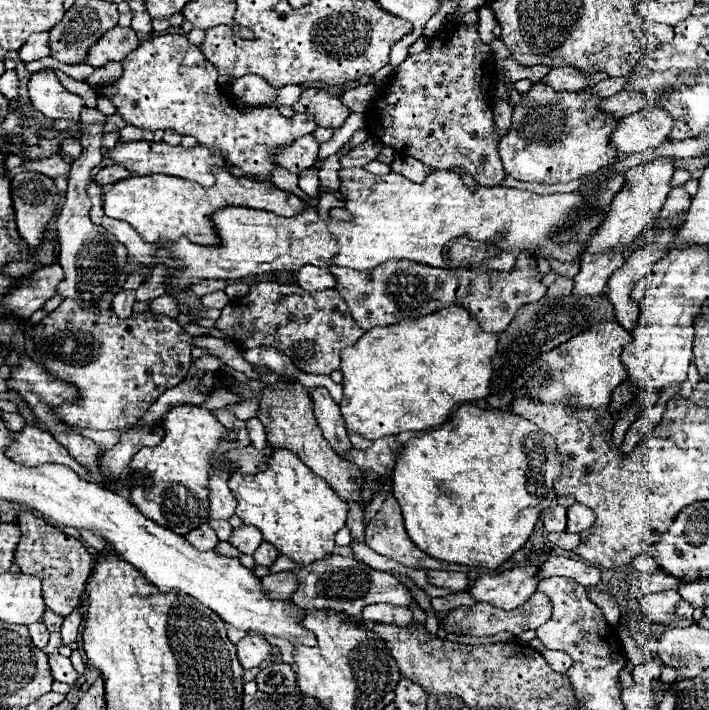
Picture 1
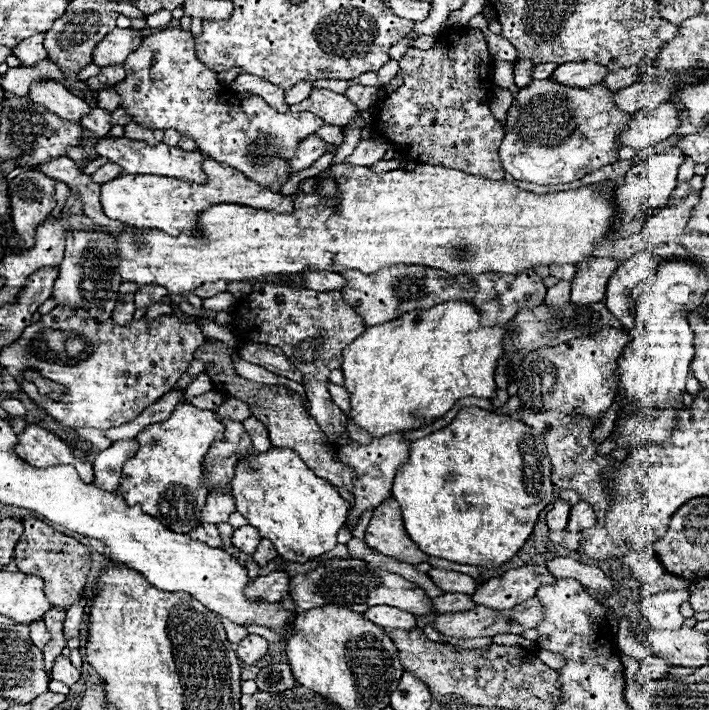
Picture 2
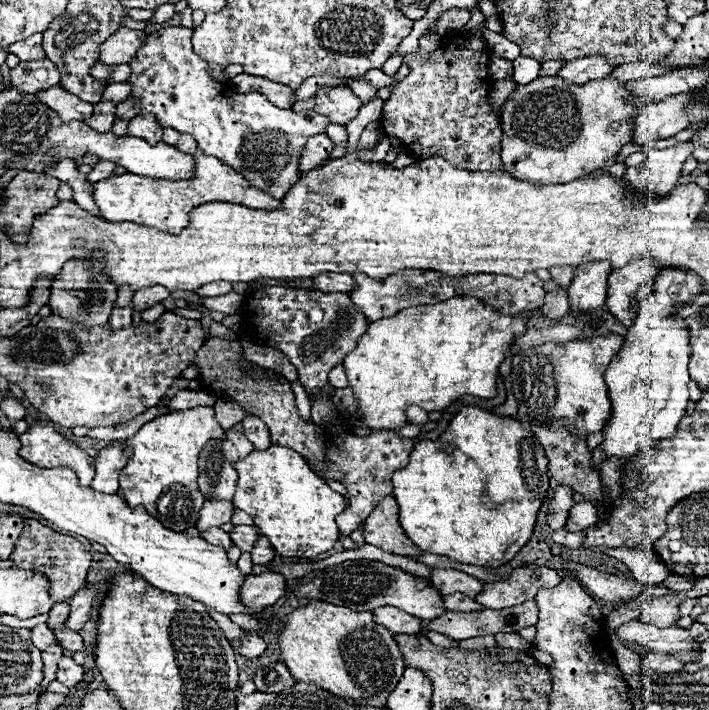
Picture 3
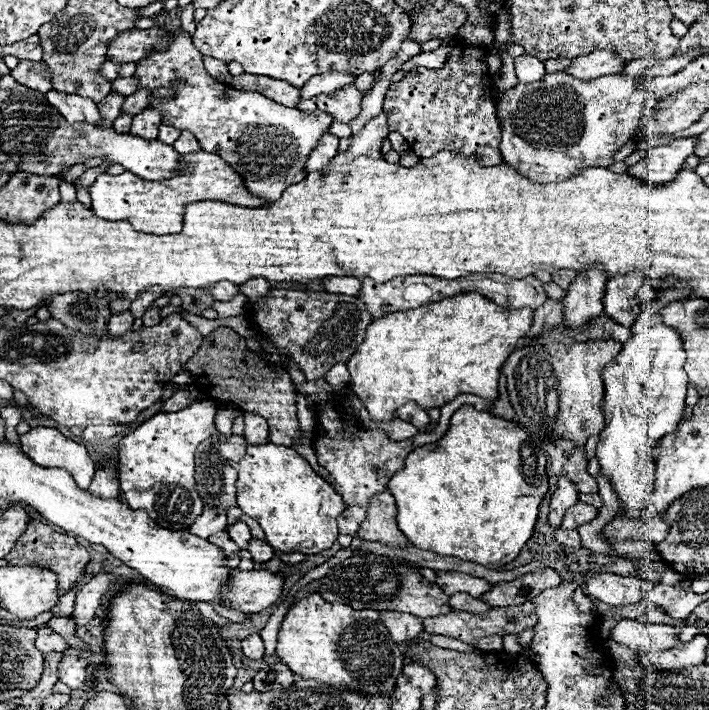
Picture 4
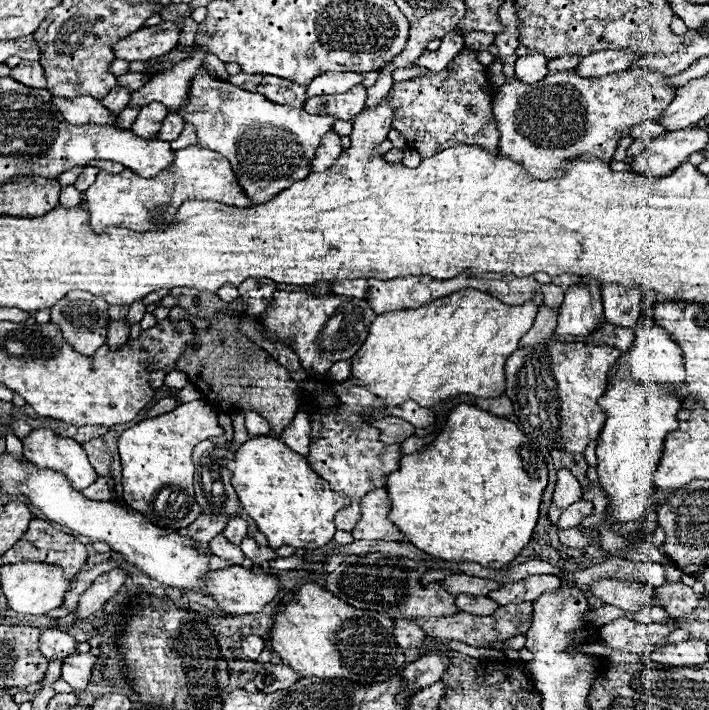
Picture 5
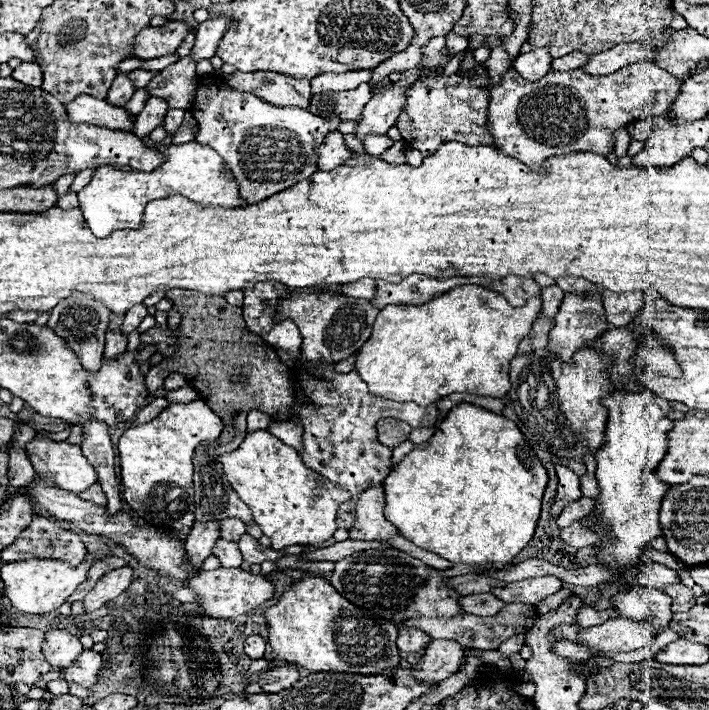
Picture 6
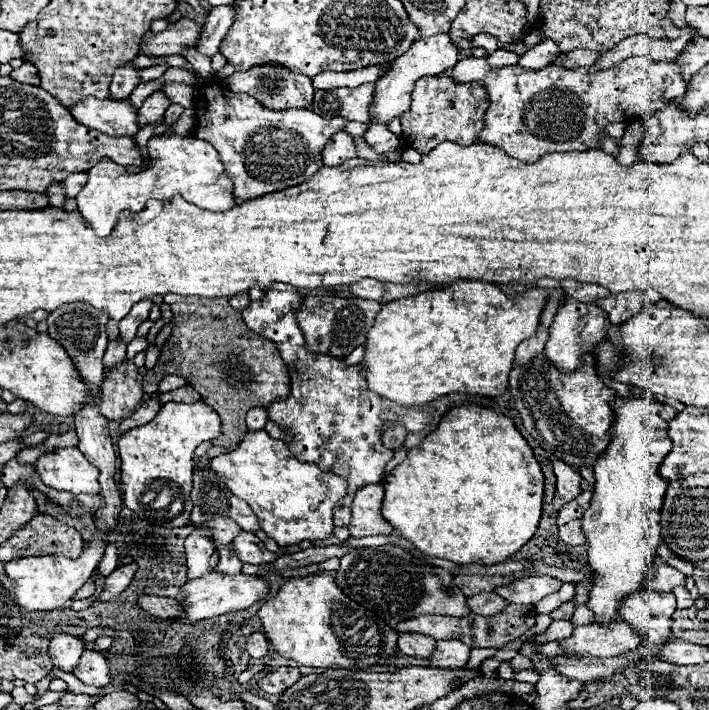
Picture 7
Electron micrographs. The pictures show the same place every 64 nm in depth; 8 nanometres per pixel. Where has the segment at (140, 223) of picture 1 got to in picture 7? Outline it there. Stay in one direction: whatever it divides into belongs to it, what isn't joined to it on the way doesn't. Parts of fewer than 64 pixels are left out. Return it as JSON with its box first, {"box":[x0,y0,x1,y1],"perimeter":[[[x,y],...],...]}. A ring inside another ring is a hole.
{"box":[76,132,236,236],"perimeter":[[[166,132],[162,136],[152,136],[148,140],[148,152],[150,166],[138,174],[128,172],[124,166],[114,164],[108,158],[102,158],[86,170],[88,180],[76,196],[76,204],[78,212],[90,222],[98,236],[108,236],[112,232],[120,212],[140,212],[144,210],[148,200],[170,202],[174,196],[182,196],[184,200],[210,212],[230,210],[236,204],[220,156],[208,142],[190,136],[180,138],[174,132]]]}

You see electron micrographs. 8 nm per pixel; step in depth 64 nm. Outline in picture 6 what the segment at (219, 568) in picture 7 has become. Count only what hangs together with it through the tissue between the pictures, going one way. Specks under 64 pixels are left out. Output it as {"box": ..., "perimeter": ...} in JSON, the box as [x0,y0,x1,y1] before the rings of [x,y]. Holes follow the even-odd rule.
{"box":[214,538,242,568],"perimeter":[[[222,538],[214,544],[214,554],[218,556],[222,568],[240,568],[242,564],[242,554],[238,552],[238,544],[230,544]]]}

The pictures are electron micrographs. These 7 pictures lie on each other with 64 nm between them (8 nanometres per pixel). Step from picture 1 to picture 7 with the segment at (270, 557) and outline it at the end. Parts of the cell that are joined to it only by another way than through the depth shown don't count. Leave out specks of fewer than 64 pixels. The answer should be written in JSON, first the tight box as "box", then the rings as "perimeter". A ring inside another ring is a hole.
{"box":[230,532,278,564],"perimeter":[[[240,532],[230,542],[230,546],[244,564],[264,564],[264,562],[274,562],[278,558],[278,554],[266,550],[262,540],[258,540],[252,532]]]}

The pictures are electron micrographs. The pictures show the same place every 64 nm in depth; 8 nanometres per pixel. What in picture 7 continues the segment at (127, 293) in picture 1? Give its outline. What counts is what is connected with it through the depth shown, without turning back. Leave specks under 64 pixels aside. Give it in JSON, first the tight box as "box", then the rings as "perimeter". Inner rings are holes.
{"box":[104,340,126,370],"perimeter":[[[122,340],[110,342],[106,348],[106,354],[104,354],[106,370],[112,370],[114,366],[118,366],[122,362],[126,362],[126,344],[122,344]]]}

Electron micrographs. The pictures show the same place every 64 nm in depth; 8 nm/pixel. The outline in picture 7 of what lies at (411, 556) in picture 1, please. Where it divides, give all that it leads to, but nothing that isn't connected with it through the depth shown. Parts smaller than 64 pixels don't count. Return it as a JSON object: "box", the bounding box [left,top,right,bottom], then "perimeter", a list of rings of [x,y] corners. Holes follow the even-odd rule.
{"box":[350,484,392,538],"perimeter":[[[366,484],[356,490],[352,500],[352,520],[350,520],[350,536],[362,538],[372,534],[392,534],[392,526],[382,518],[380,506],[384,500],[382,484]]]}

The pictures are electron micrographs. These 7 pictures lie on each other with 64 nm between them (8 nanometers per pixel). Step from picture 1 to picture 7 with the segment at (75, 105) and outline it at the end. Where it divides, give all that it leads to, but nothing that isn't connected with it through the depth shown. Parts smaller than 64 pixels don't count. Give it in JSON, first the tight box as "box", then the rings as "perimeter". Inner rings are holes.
{"box":[70,98,138,138],"perimeter":[[[86,98],[80,100],[70,112],[80,124],[112,138],[134,136],[138,132],[136,108],[130,104],[130,100]]]}

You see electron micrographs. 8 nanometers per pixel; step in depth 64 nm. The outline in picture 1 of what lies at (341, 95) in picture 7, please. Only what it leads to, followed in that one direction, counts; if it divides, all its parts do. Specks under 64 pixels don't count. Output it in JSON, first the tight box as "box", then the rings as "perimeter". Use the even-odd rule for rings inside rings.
{"box":[292,88,352,128],"perimeter":[[[308,88],[306,96],[292,106],[294,112],[312,114],[318,120],[320,128],[340,128],[344,120],[352,114],[348,106],[340,102],[338,96],[332,96],[318,88]]]}

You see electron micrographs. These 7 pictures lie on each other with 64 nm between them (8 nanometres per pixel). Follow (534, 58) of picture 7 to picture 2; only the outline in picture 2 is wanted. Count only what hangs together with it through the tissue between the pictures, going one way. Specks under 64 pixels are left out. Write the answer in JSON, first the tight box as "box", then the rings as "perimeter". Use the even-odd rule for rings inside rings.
{"box":[514,60,534,88],"perimeter":[[[530,60],[514,62],[514,82],[518,88],[524,88],[532,82],[532,70],[534,70],[534,62],[530,62]]]}

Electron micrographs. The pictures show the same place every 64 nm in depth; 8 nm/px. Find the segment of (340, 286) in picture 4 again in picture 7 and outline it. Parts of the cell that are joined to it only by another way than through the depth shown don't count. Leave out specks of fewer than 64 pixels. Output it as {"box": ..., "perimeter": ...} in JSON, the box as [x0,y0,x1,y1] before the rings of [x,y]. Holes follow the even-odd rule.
{"box":[350,278,386,300],"perimeter":[[[366,278],[358,284],[352,284],[350,290],[352,290],[354,296],[364,298],[364,300],[382,300],[384,294],[386,294],[386,286],[380,280],[374,280],[374,278]]]}

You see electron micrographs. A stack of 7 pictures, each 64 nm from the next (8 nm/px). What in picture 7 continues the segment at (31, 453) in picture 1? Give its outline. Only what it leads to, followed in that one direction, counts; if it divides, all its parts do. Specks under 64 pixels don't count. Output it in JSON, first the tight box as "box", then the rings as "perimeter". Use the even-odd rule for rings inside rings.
{"box":[36,446,100,494],"perimeter":[[[72,446],[44,456],[36,464],[40,480],[56,490],[66,490],[72,494],[100,494],[98,468],[92,466],[84,454]]]}

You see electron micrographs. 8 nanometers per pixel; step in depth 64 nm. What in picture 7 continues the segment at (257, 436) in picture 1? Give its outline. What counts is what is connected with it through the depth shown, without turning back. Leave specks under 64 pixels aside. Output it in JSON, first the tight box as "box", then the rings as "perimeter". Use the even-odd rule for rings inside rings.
{"box":[246,408,268,430],"perimeter":[[[252,408],[252,410],[248,410],[248,414],[246,414],[248,430],[262,430],[266,422],[268,422],[266,408]]]}

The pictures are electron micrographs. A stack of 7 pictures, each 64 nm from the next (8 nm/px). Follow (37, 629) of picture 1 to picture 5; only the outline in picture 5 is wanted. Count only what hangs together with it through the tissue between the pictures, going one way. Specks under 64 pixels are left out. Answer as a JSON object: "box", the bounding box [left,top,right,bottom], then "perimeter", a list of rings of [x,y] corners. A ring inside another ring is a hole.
{"box":[40,628,78,660],"perimeter":[[[50,628],[44,630],[40,636],[40,652],[48,658],[48,660],[64,660],[72,654],[76,654],[78,642],[76,638],[72,638],[70,634]]]}

